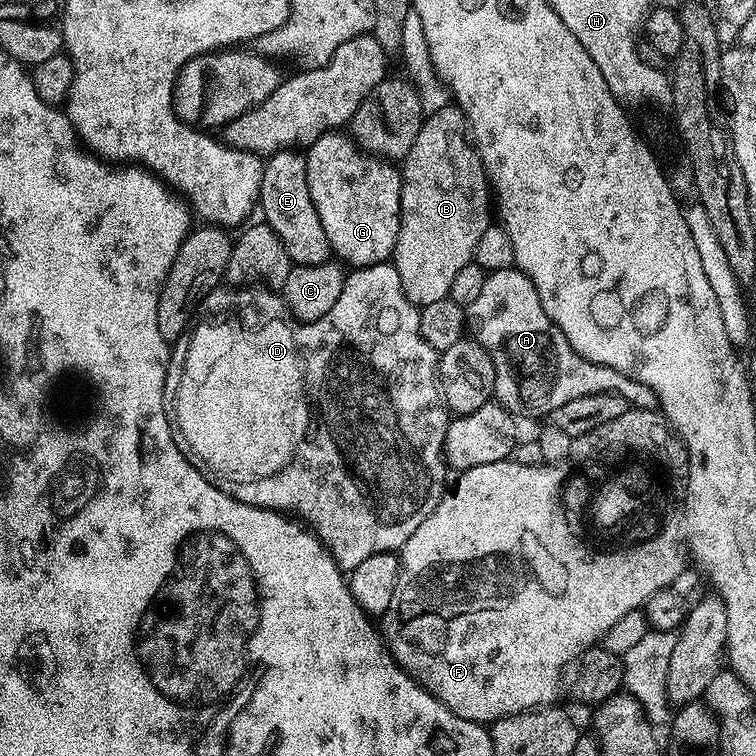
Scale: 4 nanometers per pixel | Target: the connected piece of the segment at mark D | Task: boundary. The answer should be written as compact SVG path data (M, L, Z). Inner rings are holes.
M385 262L352 268L345 275L342 292L334 306L330 306L322 318L307 322L295 319L284 305L283 295L267 286L240 286L228 290L232 292L220 291L209 292L207 303L232 305L187 333L184 357L177 362L173 372L171 369L164 374L164 411L168 414L168 424L180 453L191 462L194 470L198 470L198 474L202 474L202 478L206 478L206 482L238 502L253 504L255 508L273 508L276 512L299 518L315 532L317 540L321 540L341 570L351 570L358 566L358 562L366 562L370 554L399 550L406 538L410 538L410 534L428 517L429 509L420 507L427 500L429 505L435 506L445 491L446 468L442 463L442 449L450 413L438 383L438 352L420 333L421 309L406 298L395 264Z

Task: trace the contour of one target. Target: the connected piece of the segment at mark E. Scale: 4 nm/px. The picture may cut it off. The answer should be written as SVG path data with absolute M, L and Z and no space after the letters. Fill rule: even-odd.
M281 150L267 157L258 201L258 212L264 215L261 216L263 223L278 234L293 265L322 264L332 256L326 230L322 230L322 218L318 218L318 210L314 210L314 202L310 198L304 158L305 153L300 150Z

